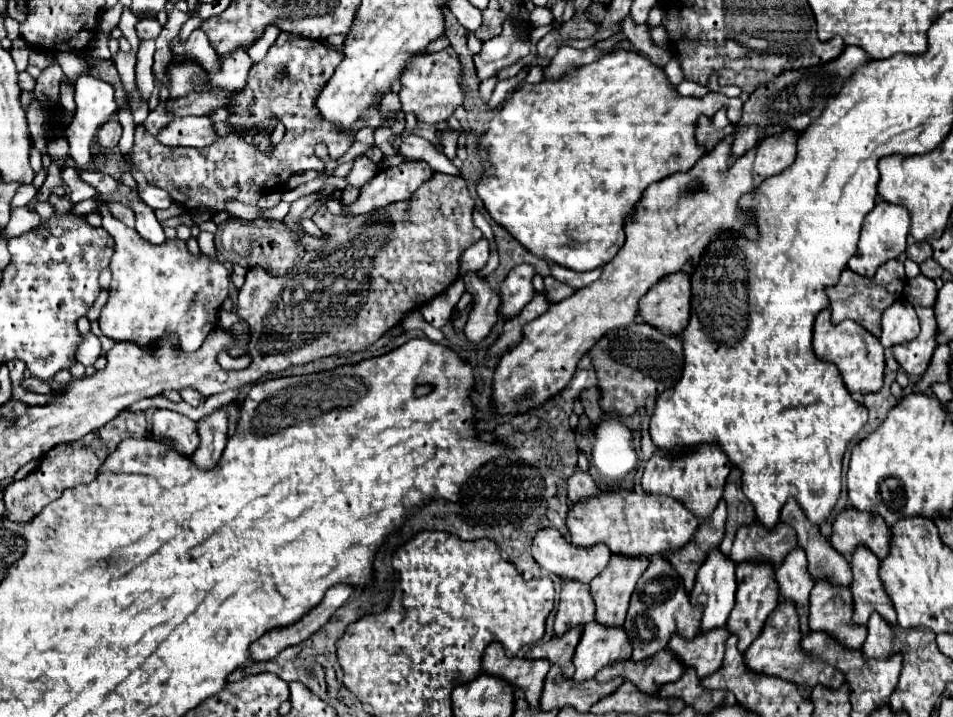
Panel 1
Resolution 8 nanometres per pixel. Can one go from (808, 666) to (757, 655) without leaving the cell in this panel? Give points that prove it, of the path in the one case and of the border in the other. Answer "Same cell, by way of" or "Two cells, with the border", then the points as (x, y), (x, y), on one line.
Same cell, by way of (784, 656)

